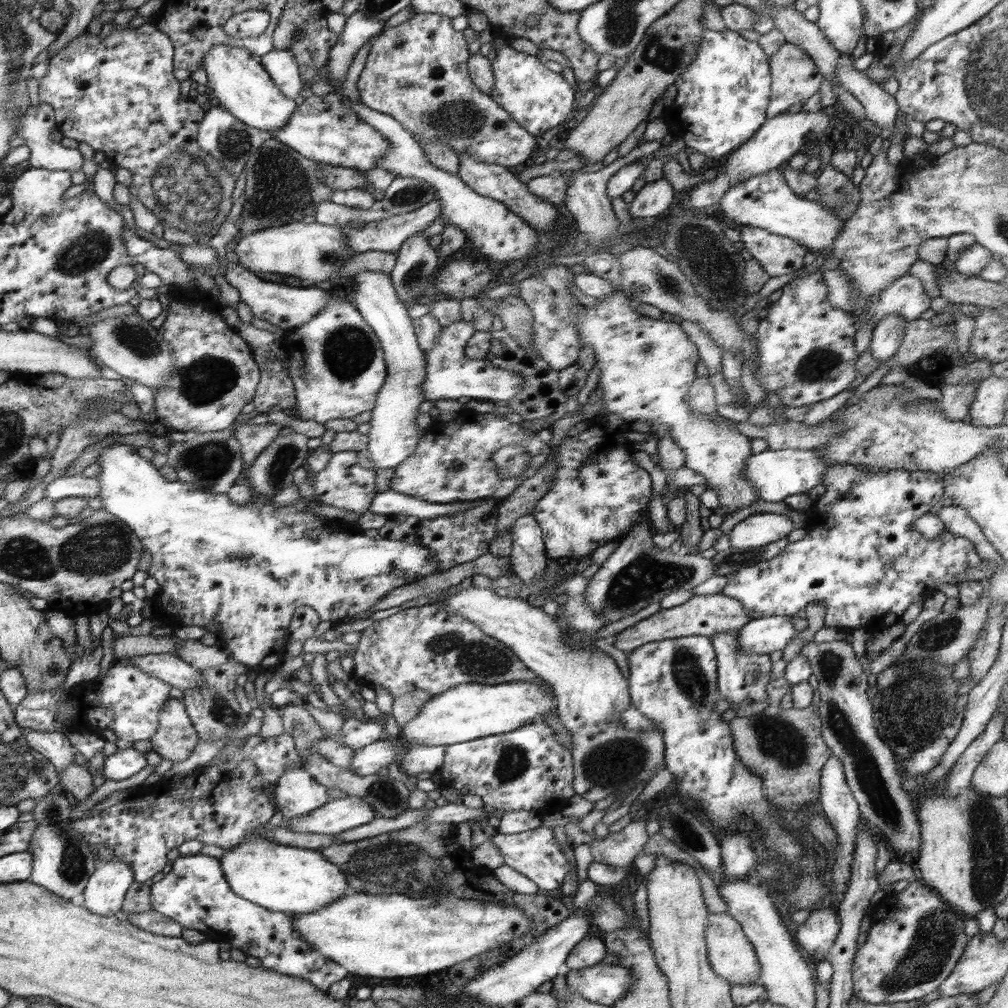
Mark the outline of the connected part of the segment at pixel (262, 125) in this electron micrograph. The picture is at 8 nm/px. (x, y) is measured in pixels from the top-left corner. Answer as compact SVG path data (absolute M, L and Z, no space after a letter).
M214 45L205 54L203 68L209 80L207 82L209 96L218 100L218 105L226 107L236 118L267 135L286 126L289 118L296 112L299 102L282 94L261 62L261 57L250 54L245 47Z

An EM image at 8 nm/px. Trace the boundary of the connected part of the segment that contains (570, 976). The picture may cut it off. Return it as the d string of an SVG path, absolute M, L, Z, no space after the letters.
M604 962L582 970L569 970L566 974L568 990L610 1007L630 990L633 980L630 969Z

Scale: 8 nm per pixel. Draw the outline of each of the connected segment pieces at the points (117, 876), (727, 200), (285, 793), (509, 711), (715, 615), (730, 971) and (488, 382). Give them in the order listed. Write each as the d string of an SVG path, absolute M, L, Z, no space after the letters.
M117 854L106 862L99 861L98 870L89 878L84 890L83 906L92 914L114 917L121 910L134 880L133 867Z
M780 168L735 182L726 190L726 196L720 198L719 212L738 225L754 226L770 234L792 238L814 254L822 253L841 237L844 227L839 217L824 208L822 202L794 194Z
M303 766L284 774L274 790L277 806L284 818L281 826L287 827L288 820L298 816L302 818L329 801L326 790L327 787L316 782Z
M510 682L496 685L469 683L430 697L416 718L402 725L399 739L406 748L452 746L491 735L507 734L525 725L543 721L554 710L555 699L538 684Z
M717 593L714 595L694 595L685 603L668 608L661 608L656 613L635 623L618 634L613 636L613 644L622 652L631 653L634 649L649 642L658 642L661 640L675 639L685 636L707 636L711 637L714 633L723 633L724 631L738 631L747 622L750 622L751 616L743 608L743 604L726 596L726 593Z
M710 912L705 937L708 961L719 977L725 978L732 985L760 984L758 957L739 922L736 922L727 912Z
M464 320L454 322L450 326L442 328L442 335L440 335L438 343L434 345L434 349L425 352L427 365L422 390L426 400L432 400L433 402L440 399L457 400L458 398L462 398L462 396L466 396L466 398L469 397L470 399L480 399L501 404L514 398L521 391L524 386L521 374L494 366L487 358L476 359L466 355L470 338L475 333L477 331L474 328L474 324Z

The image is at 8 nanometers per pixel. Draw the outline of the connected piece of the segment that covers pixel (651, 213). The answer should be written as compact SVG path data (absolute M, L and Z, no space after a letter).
M665 178L640 183L629 205L632 218L656 217L674 204L676 190Z

